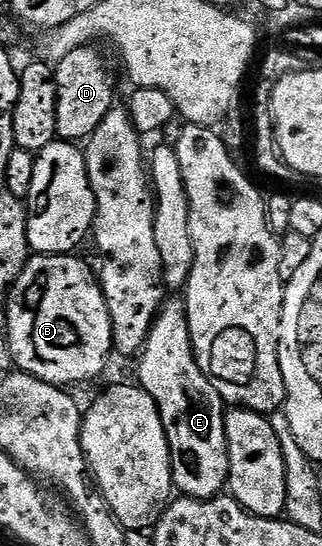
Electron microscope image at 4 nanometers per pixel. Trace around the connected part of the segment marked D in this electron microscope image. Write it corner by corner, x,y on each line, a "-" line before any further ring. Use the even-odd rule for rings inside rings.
87,45
72,49
72,53
68,53
68,57
64,57
64,61
54,67
58,86
56,129
59,140
89,140
91,133
104,121
106,114
116,106
114,79
110,76
110,67
96,48
97,46

